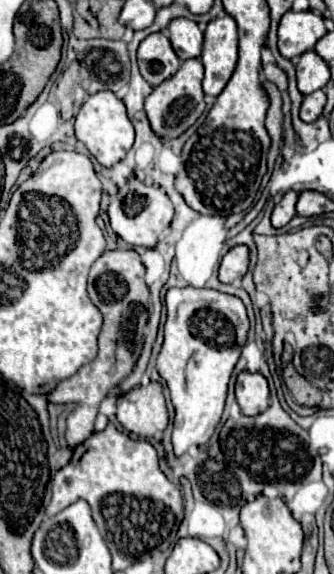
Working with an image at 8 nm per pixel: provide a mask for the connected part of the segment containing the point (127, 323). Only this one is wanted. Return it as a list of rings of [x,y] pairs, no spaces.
[[[132,249],[106,251],[90,269],[88,275],[88,295],[92,303],[100,309],[104,323],[98,337],[98,355],[92,363],[84,365],[74,377],[60,381],[52,393],[46,395],[50,403],[76,403],[72,413],[66,417],[66,441],[74,449],[84,443],[94,433],[94,419],[98,415],[98,405],[108,393],[128,377],[134,363],[140,357],[144,341],[140,341],[140,331],[148,319],[146,307],[150,305],[150,293],[144,283],[144,265],[140,255]]]

